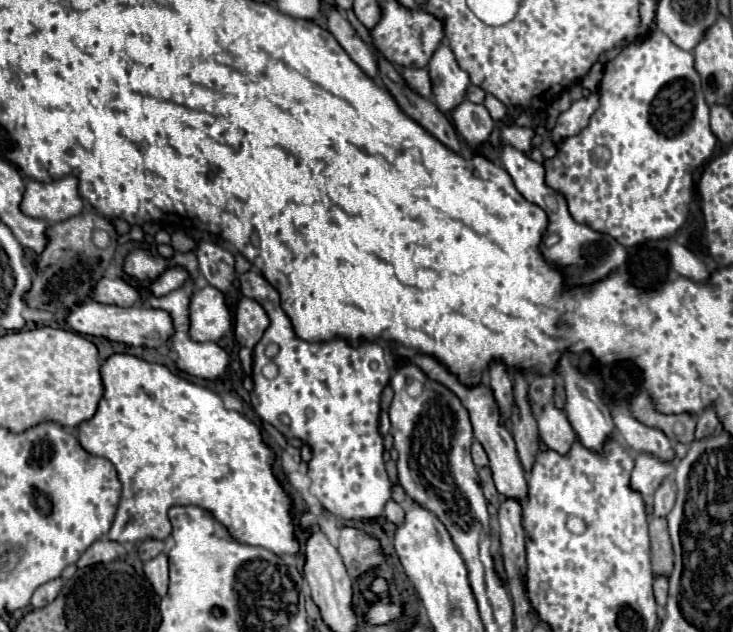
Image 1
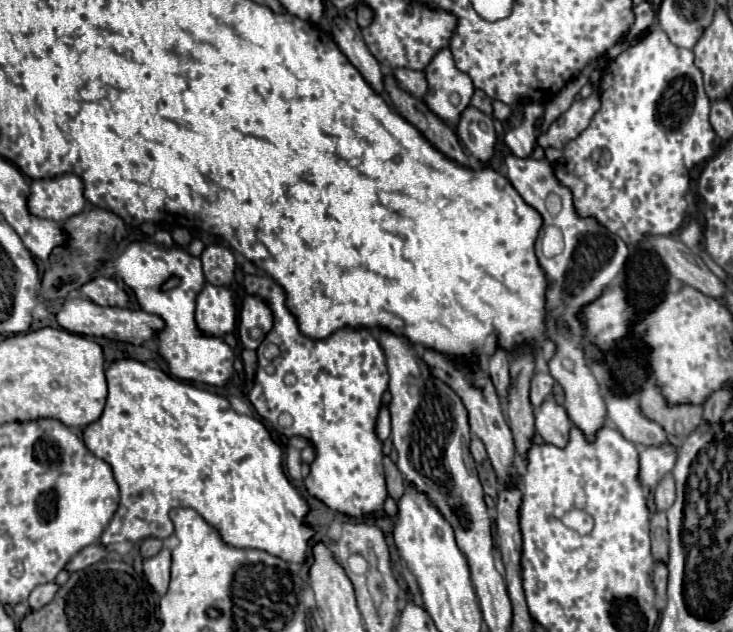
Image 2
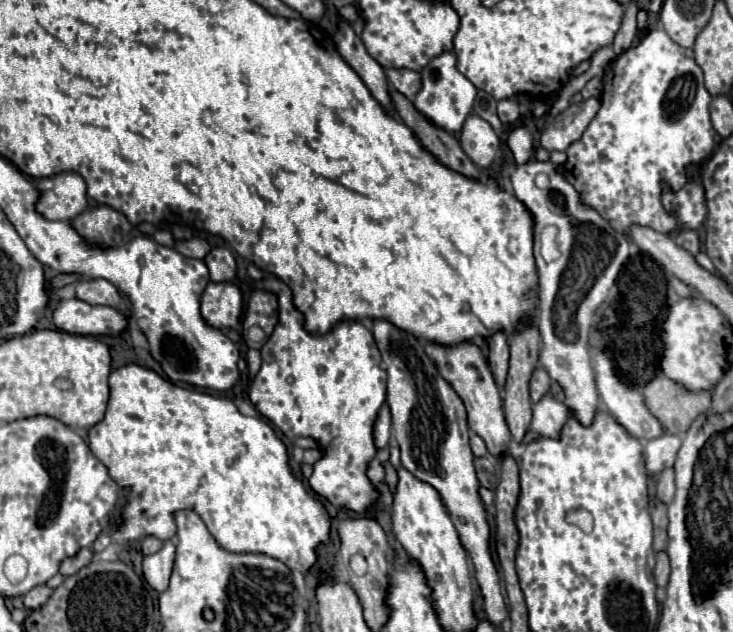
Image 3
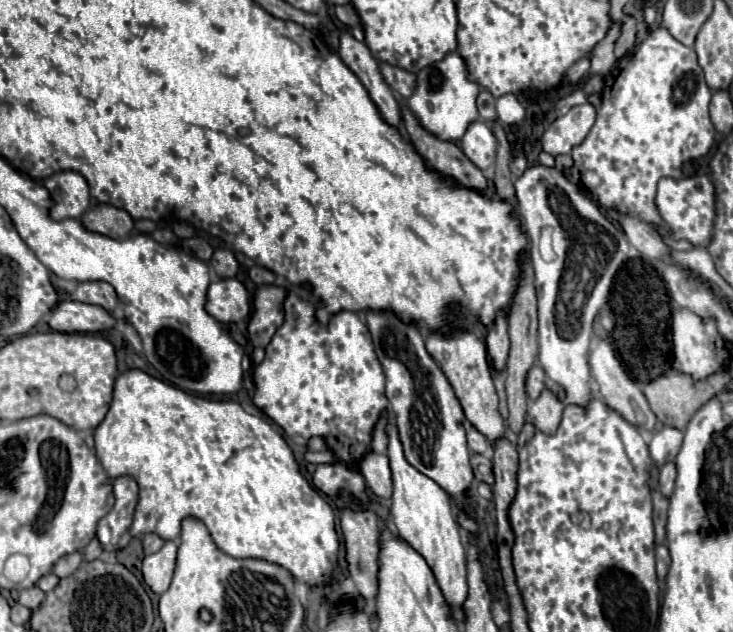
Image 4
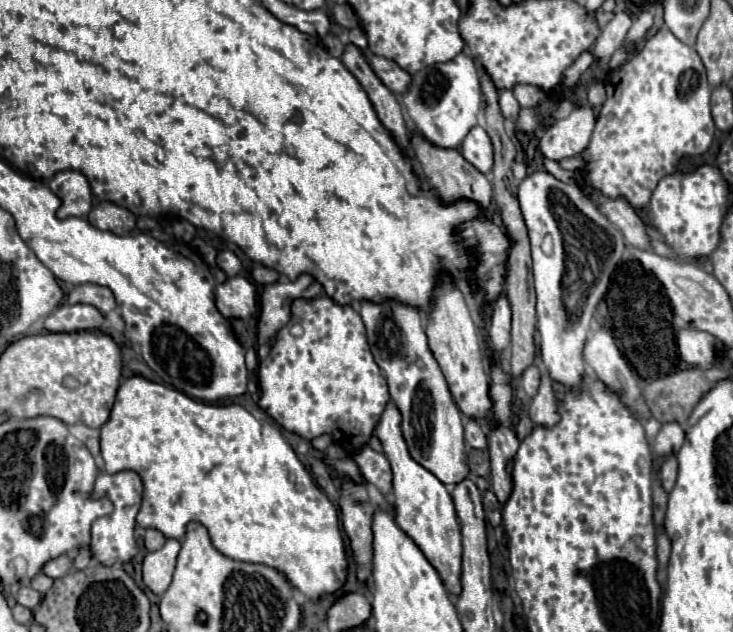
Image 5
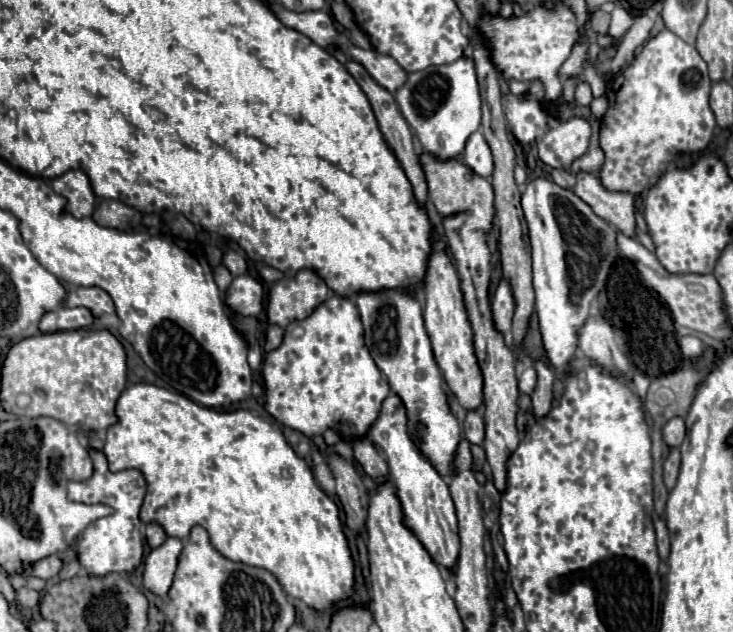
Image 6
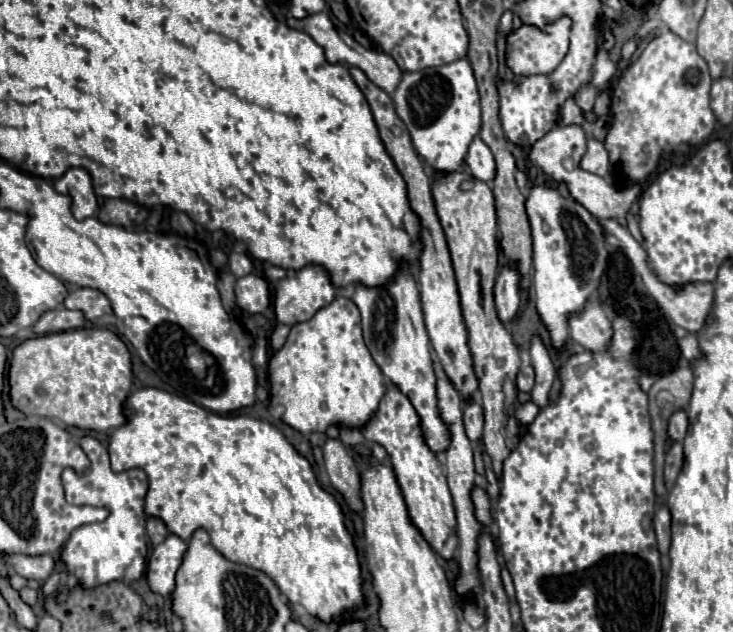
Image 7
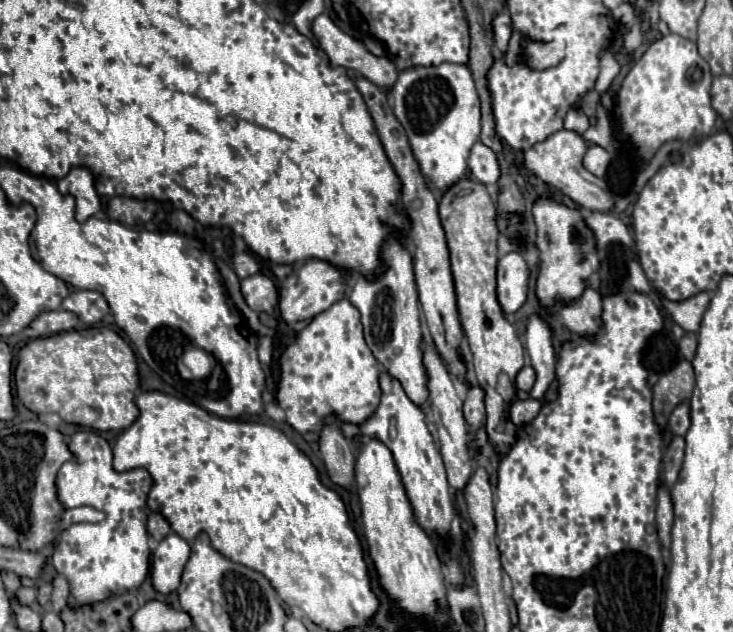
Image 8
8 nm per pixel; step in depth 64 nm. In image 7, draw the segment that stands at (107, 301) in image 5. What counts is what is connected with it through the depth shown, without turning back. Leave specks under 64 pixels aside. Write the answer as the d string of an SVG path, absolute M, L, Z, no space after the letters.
M78 288L70 292L64 300L64 306L70 310L82 310L84 316L92 322L102 314L112 312L110 300L100 290L94 290L94 288Z

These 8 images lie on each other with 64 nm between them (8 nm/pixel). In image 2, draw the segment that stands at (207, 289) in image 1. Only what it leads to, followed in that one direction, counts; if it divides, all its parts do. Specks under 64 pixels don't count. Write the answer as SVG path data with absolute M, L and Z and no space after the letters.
M206 284L196 296L196 326L204 336L224 336L236 326L234 294L228 288Z

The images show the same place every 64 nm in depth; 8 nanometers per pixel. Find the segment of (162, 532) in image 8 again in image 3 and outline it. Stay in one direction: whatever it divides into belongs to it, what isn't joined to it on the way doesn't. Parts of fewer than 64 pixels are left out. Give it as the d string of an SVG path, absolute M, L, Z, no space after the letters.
M146 536L146 538L142 540L142 554L144 554L144 556L150 556L150 554L158 552L160 548L162 548L162 540L158 540L158 538L154 538L154 536Z

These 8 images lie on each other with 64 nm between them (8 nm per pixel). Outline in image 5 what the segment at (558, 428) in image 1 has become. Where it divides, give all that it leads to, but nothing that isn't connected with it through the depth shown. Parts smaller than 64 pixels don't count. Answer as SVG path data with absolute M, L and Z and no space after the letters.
M542 372L542 384L540 384L538 394L530 402L528 416L534 424L544 426L544 428L552 428L560 420L558 402L556 402L554 392L552 392L552 380L546 376L546 372Z

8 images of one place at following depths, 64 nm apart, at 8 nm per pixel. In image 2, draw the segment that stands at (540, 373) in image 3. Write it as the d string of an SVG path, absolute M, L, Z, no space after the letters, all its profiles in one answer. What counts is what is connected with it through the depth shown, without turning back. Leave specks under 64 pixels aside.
M538 372L532 378L532 388L530 388L530 402L534 408L538 408L546 398L550 398L554 386L554 378L548 372Z

